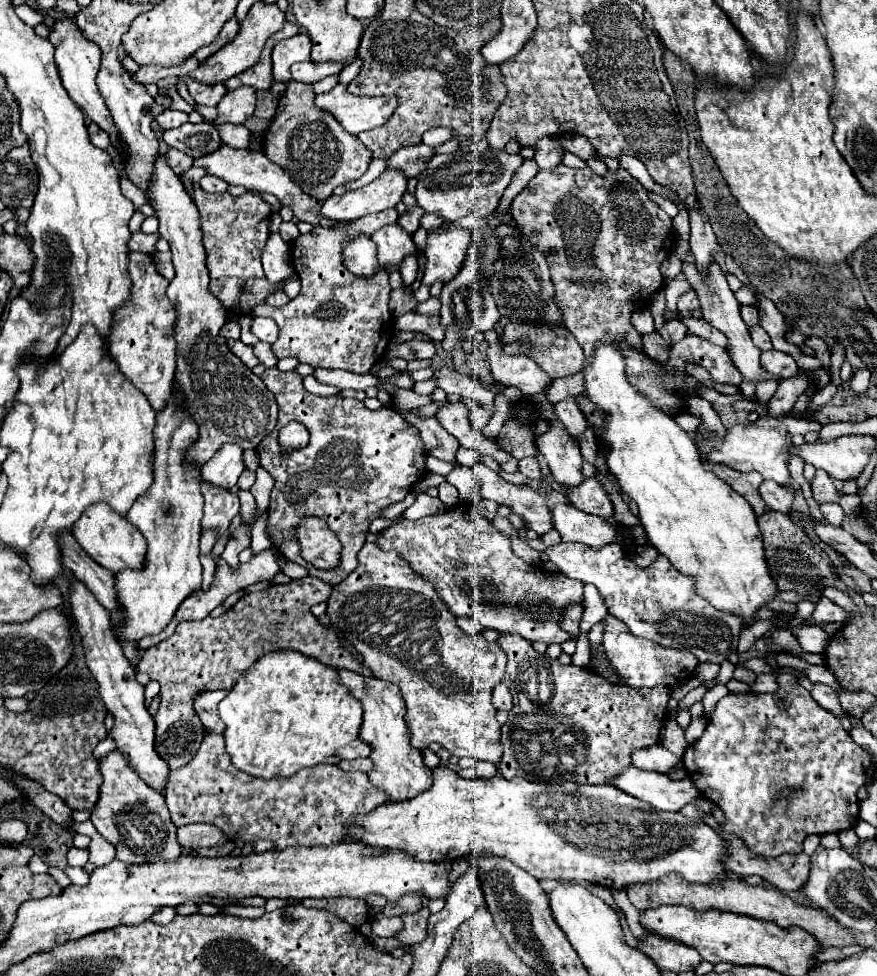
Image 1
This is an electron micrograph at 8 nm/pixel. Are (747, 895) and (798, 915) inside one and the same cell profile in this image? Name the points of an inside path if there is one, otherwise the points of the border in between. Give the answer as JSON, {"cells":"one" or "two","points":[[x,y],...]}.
{"cells":"one","points":[[780,904]]}

